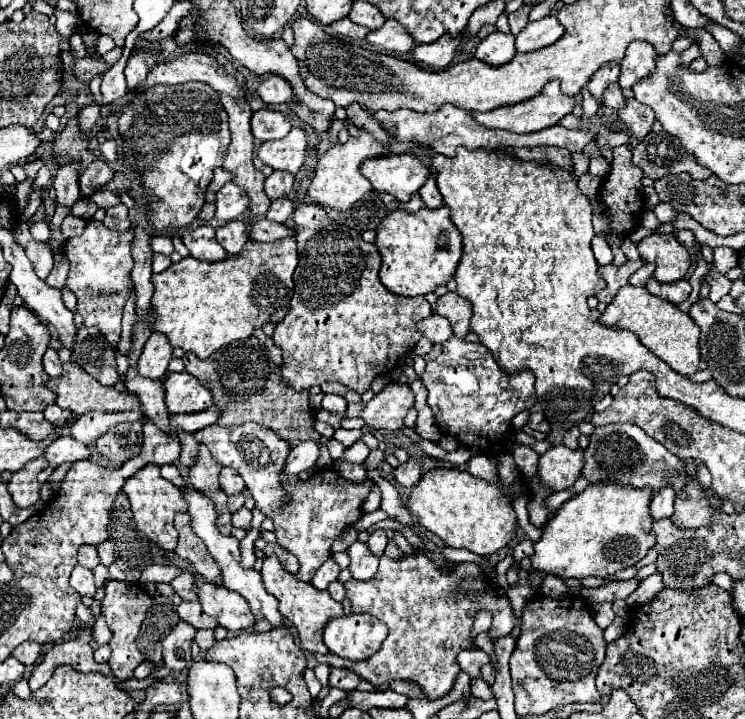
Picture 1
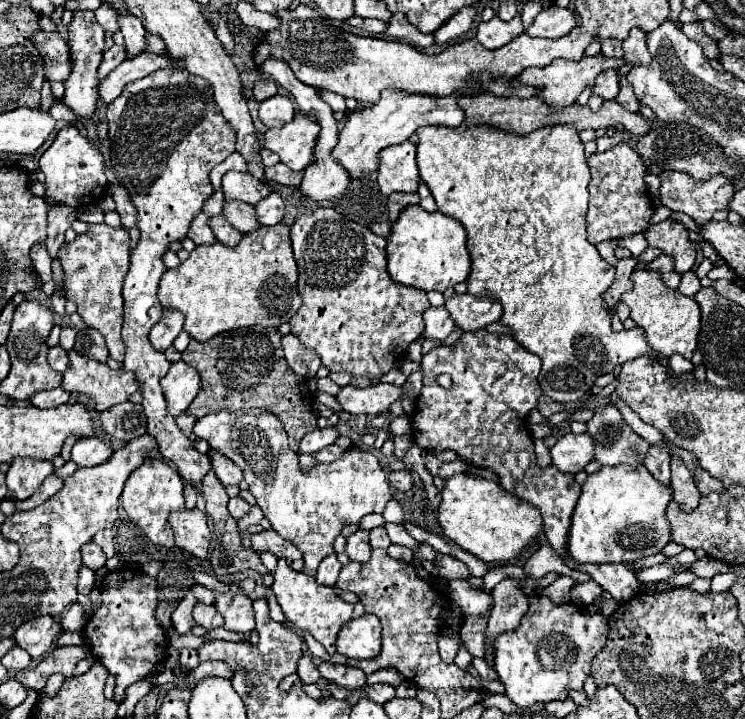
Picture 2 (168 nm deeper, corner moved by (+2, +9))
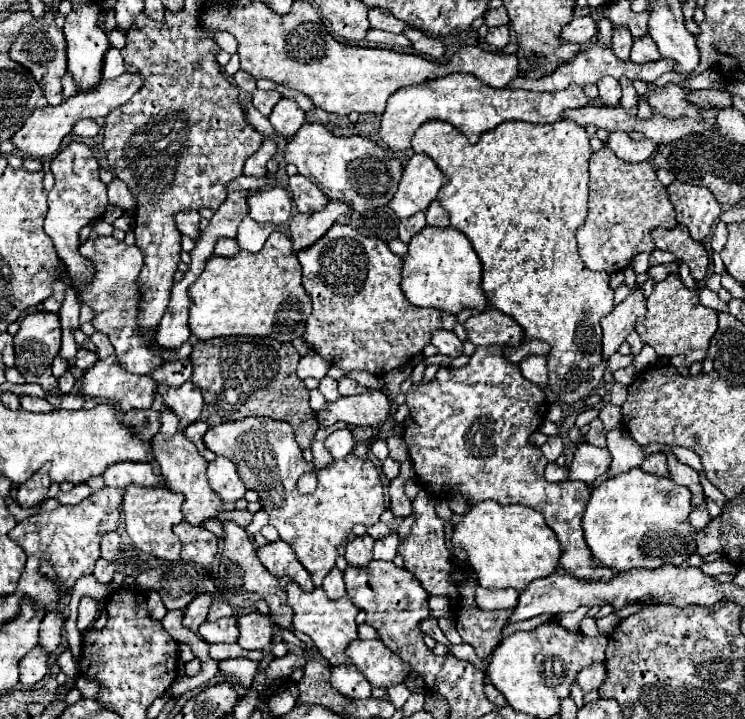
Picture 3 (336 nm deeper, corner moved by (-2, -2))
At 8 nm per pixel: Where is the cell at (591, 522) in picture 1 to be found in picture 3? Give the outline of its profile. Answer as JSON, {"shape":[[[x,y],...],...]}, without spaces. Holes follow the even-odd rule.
{"shape":[[[632,468],[616,478],[604,480],[592,490],[582,518],[584,540],[592,552],[592,562],[596,566],[606,566],[614,572],[626,572],[630,568],[660,568],[664,564],[680,566],[688,556],[696,552],[696,544],[692,538],[694,528],[688,522],[690,512],[692,506],[688,488],[678,486],[670,478],[652,476],[646,474],[642,468]]]}

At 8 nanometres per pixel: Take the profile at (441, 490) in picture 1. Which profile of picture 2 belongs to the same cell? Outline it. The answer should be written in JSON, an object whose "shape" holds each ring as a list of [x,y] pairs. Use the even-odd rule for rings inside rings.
{"shape":[[[458,473],[446,481],[438,513],[440,527],[448,539],[484,563],[520,557],[542,533],[542,517],[534,505],[500,489],[498,483]]]}

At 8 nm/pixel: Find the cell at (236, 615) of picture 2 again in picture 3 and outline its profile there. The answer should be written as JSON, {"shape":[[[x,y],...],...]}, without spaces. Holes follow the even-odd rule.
{"shape":[[[258,612],[246,614],[246,616],[236,616],[238,622],[238,644],[246,650],[262,650],[270,638],[272,638],[272,622],[270,616],[262,616]]]}

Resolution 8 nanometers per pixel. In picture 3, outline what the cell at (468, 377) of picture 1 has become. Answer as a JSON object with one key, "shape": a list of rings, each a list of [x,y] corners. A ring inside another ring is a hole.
{"shape":[[[498,344],[478,346],[472,354],[470,362],[462,368],[440,368],[436,378],[428,384],[412,388],[408,392],[406,404],[410,408],[408,418],[404,420],[402,438],[408,444],[410,460],[420,482],[432,494],[444,496],[452,488],[460,488],[468,498],[468,504],[476,504],[482,500],[496,500],[498,504],[524,504],[534,508],[546,518],[546,524],[554,530],[560,546],[560,568],[578,580],[612,580],[614,572],[602,566],[594,566],[588,546],[582,534],[582,514],[584,506],[590,498],[590,488],[584,482],[568,484],[552,484],[544,478],[544,466],[548,460],[544,454],[528,442],[530,434],[538,430],[548,412],[548,400],[542,386],[526,380],[516,364],[504,360],[504,350]]]}

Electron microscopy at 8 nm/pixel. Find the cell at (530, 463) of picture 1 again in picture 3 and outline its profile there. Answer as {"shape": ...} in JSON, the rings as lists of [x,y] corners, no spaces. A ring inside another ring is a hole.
{"shape":[[[550,462],[546,466],[546,480],[550,480],[550,482],[562,482],[562,480],[566,480],[566,468],[560,468],[554,462]]]}

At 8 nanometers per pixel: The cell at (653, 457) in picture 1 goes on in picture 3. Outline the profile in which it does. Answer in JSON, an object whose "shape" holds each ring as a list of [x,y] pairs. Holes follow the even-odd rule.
{"shape":[[[608,404],[608,406],[604,406],[600,410],[600,420],[604,424],[604,430],[612,430],[612,428],[620,426],[620,422],[622,422],[622,410],[618,406]]]}

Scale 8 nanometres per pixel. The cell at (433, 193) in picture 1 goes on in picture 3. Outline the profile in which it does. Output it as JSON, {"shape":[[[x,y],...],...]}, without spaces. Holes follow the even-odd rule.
{"shape":[[[436,200],[428,206],[426,218],[428,218],[428,224],[430,224],[430,226],[438,226],[438,228],[446,228],[446,226],[450,226],[450,222],[448,222],[448,214],[442,210],[442,206],[440,206]]]}

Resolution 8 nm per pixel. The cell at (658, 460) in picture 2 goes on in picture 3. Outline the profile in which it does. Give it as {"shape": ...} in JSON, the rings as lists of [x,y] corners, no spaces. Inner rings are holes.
{"shape":[[[656,452],[656,454],[650,454],[642,466],[640,466],[644,472],[650,472],[654,476],[668,476],[668,466],[666,466],[666,454],[662,452]]]}

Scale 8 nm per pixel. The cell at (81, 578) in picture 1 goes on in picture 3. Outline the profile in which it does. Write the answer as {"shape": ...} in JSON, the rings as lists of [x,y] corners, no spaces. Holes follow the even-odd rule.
{"shape":[[[84,596],[80,600],[80,608],[78,608],[78,630],[84,632],[84,630],[90,630],[94,626],[94,618],[98,614],[98,606],[96,606],[96,600],[90,598],[90,596]]]}

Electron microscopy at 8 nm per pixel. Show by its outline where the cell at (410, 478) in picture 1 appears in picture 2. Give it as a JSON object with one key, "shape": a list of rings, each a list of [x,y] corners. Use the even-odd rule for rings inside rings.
{"shape":[[[390,471],[388,481],[396,491],[410,491],[412,489],[412,477],[408,471]]]}

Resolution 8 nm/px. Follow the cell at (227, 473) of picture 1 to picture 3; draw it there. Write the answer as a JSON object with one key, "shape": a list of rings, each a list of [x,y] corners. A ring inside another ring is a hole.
{"shape":[[[214,458],[208,466],[210,488],[220,496],[222,502],[236,502],[244,498],[246,486],[240,480],[236,466],[226,458]]]}

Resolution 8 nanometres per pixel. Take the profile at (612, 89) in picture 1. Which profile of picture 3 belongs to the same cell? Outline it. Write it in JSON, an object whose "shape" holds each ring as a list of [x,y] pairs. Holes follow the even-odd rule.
{"shape":[[[612,76],[608,78],[602,78],[598,82],[598,88],[600,88],[600,100],[604,106],[616,106],[620,102],[620,82]]]}

